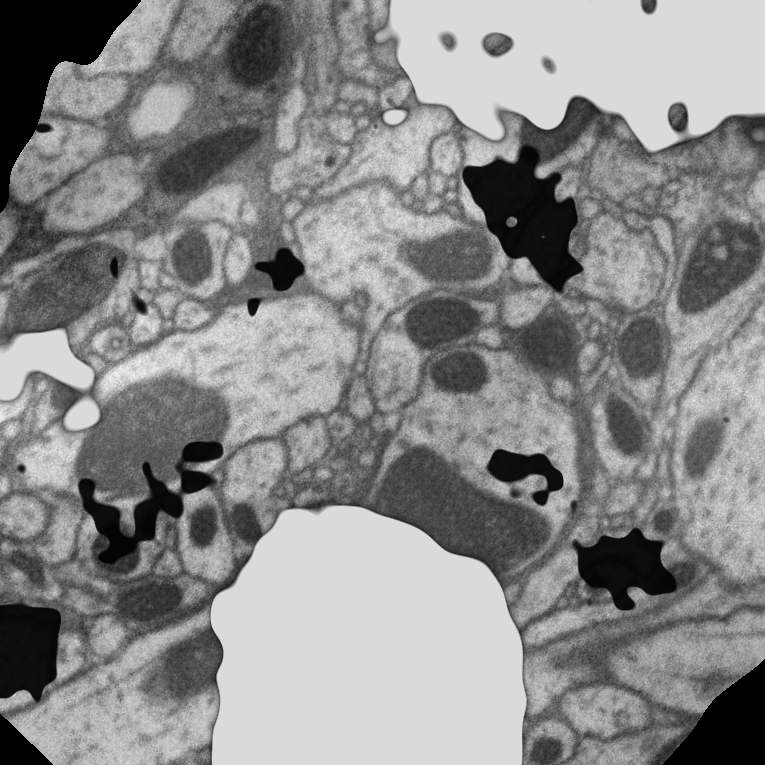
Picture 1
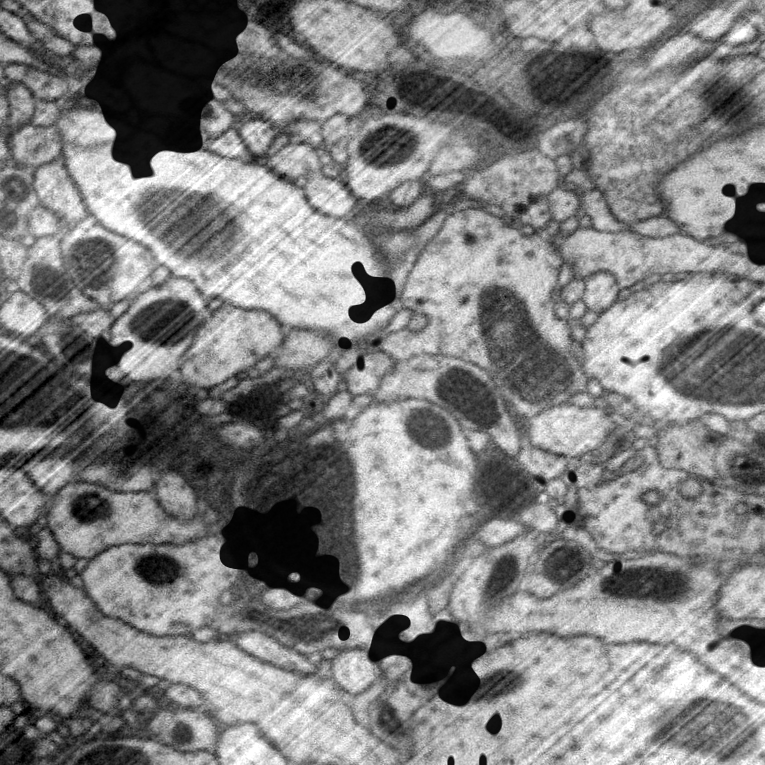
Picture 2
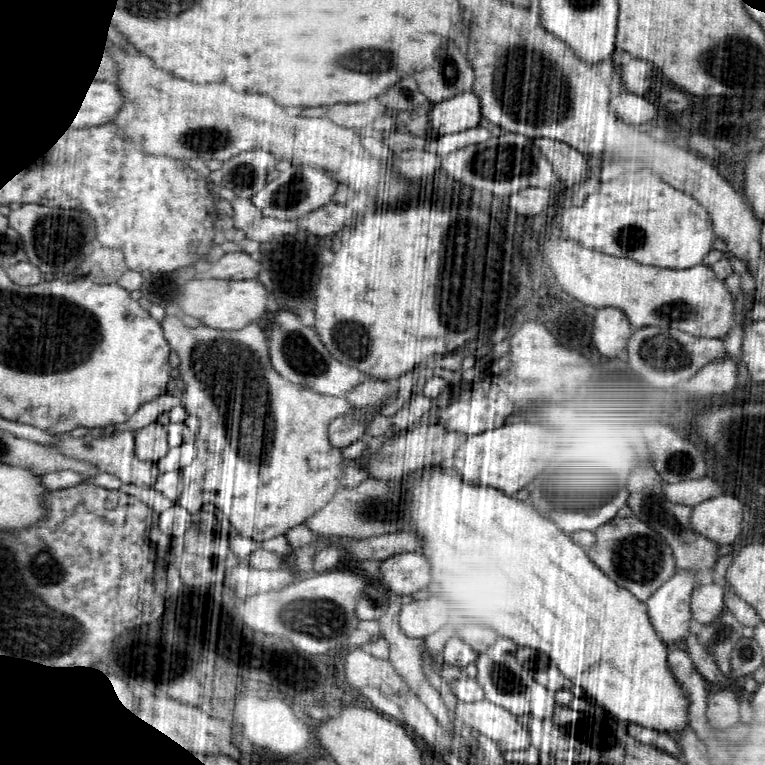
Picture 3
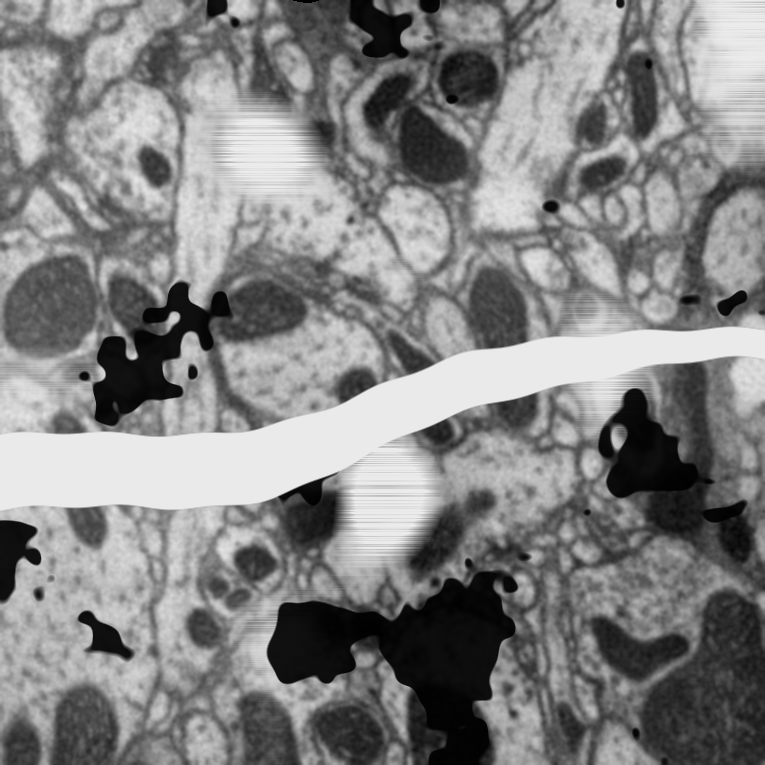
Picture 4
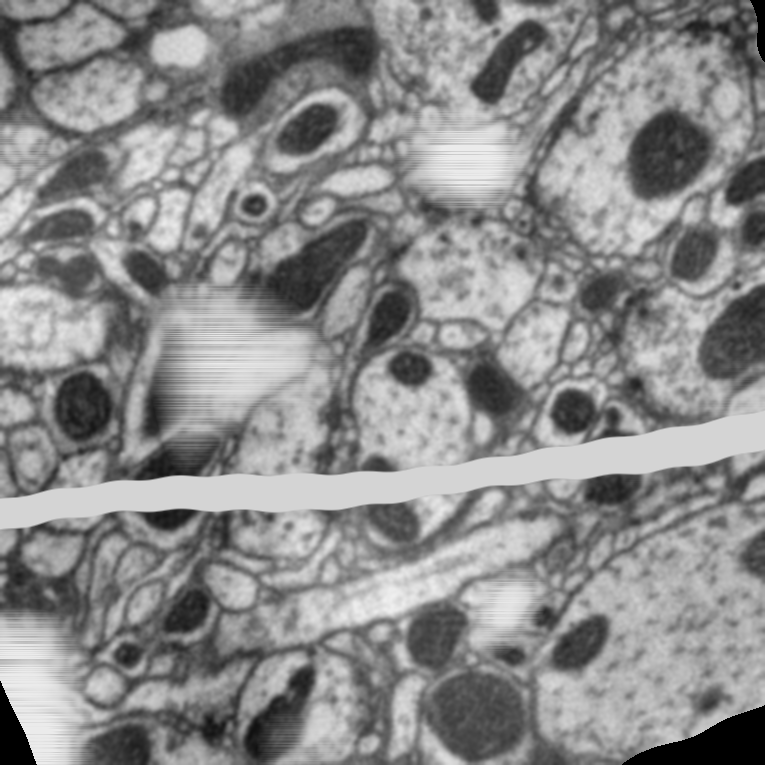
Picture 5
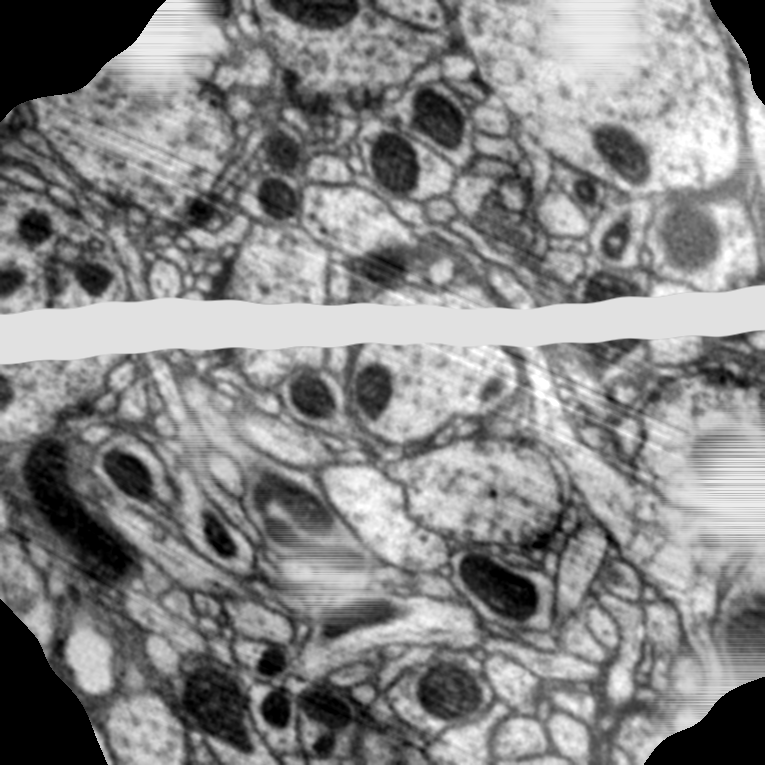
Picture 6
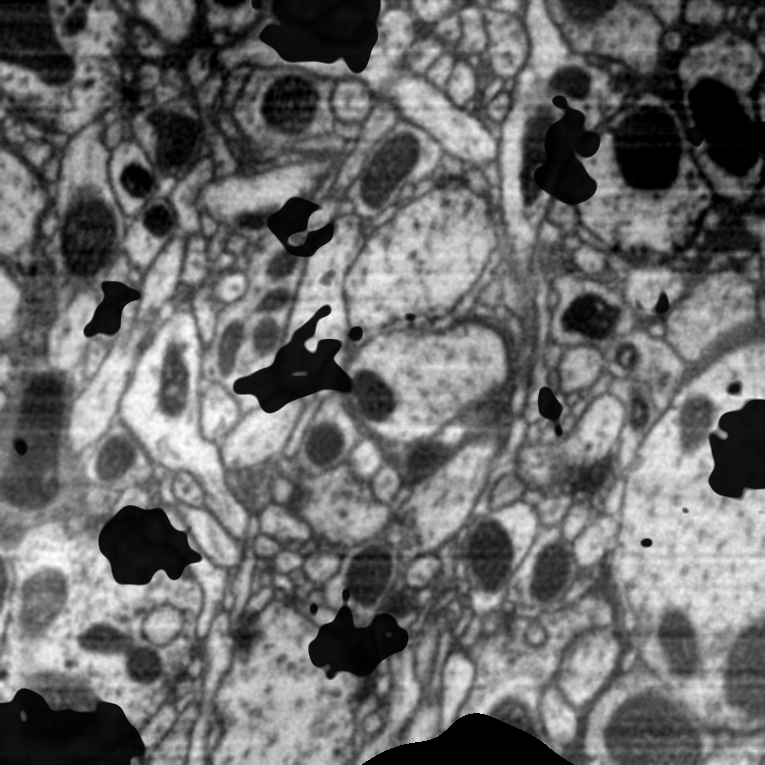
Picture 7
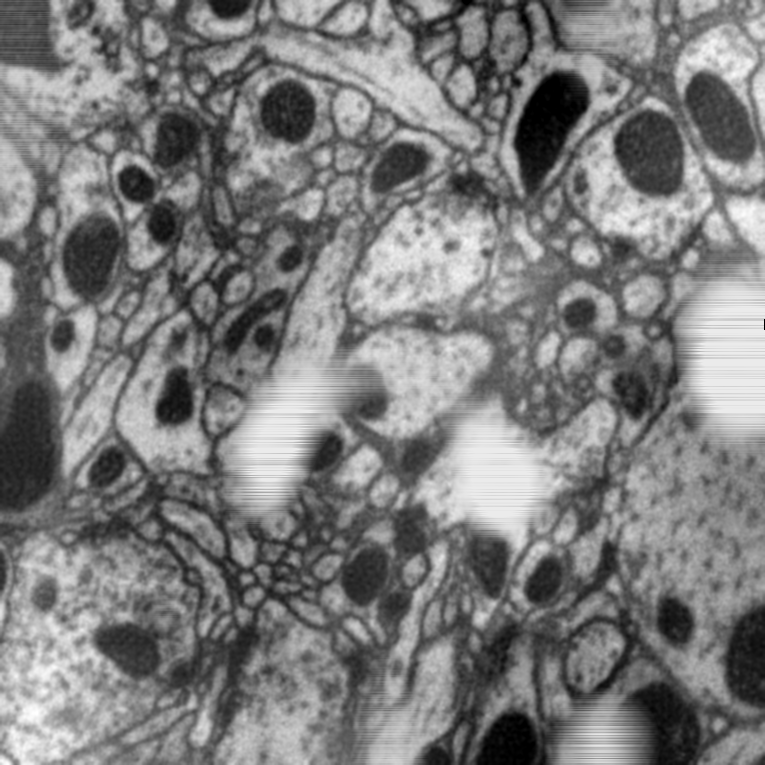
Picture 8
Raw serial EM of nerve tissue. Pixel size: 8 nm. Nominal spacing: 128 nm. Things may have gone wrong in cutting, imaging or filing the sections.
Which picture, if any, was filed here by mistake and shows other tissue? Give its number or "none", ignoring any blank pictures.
none

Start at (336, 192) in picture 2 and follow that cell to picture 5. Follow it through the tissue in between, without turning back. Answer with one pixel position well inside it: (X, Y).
(227, 263)

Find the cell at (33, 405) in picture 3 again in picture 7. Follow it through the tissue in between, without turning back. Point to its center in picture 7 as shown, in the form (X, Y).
(307, 681)

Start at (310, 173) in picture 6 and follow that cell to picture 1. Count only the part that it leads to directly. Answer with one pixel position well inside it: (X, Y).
(521, 305)

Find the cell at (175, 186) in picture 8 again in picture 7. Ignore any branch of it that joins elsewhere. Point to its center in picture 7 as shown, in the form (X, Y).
(183, 199)

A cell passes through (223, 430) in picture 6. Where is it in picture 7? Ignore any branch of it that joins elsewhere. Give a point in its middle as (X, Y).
(247, 336)

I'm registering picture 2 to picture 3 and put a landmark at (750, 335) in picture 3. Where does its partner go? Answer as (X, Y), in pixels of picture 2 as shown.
(30, 498)

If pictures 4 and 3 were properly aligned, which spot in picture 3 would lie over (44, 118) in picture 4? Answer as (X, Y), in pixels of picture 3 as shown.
(703, 139)

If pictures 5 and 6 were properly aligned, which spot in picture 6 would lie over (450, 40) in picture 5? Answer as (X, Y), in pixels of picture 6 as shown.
(44, 366)

